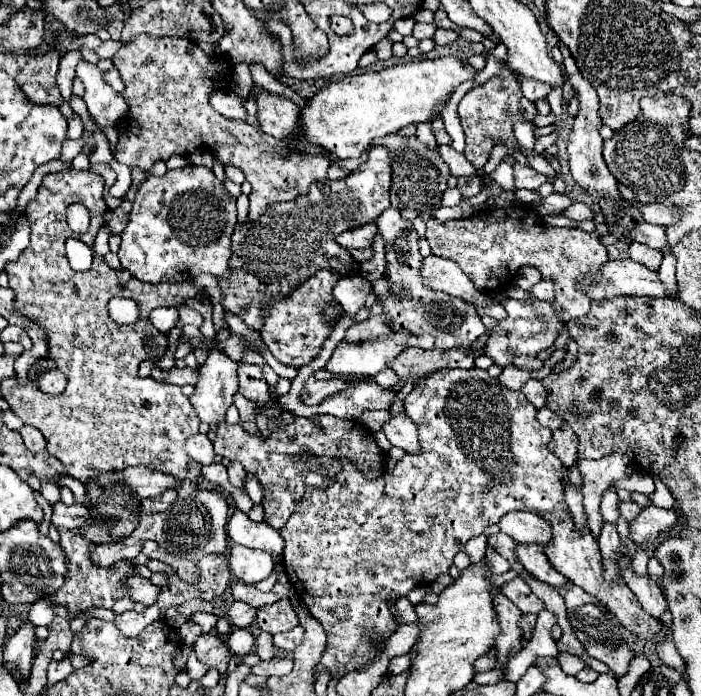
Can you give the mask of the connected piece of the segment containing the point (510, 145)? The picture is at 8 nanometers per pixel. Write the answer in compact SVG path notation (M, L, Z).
M507 64L503 68L503 72L499 74L499 78L491 78L489 82L471 88L463 96L463 100L459 102L459 118L461 118L465 136L467 136L465 158L477 168L479 176L483 176L483 166L487 164L487 156L493 150L493 146L503 144L509 150L509 154L519 152L521 146L513 134L513 124L515 122L533 122L535 116L539 116L535 104L523 96L521 82L517 80L515 74L511 74Z

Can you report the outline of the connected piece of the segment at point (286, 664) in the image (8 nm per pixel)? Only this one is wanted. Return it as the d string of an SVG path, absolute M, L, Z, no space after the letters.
M273 658L271 662L259 662L257 666L251 668L253 674L261 674L265 678L269 676L285 676L293 670L293 660L291 658Z

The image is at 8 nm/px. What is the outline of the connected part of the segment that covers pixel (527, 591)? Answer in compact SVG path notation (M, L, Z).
M513 578L511 582L503 584L503 594L523 612L523 614L539 614L545 604L543 600L539 600L531 588L521 580L521 578Z

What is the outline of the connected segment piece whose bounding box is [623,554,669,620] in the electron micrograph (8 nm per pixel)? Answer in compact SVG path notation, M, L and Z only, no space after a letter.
M625 554L625 570L623 570L623 580L625 584L635 592L635 596L639 598L643 610L647 614L651 614L653 618L661 620L661 616L669 610L667 608L667 602L665 602L665 596L661 592L661 588L657 586L655 580L649 580L647 576L645 578L637 578L633 574L633 568L631 568L631 558Z

